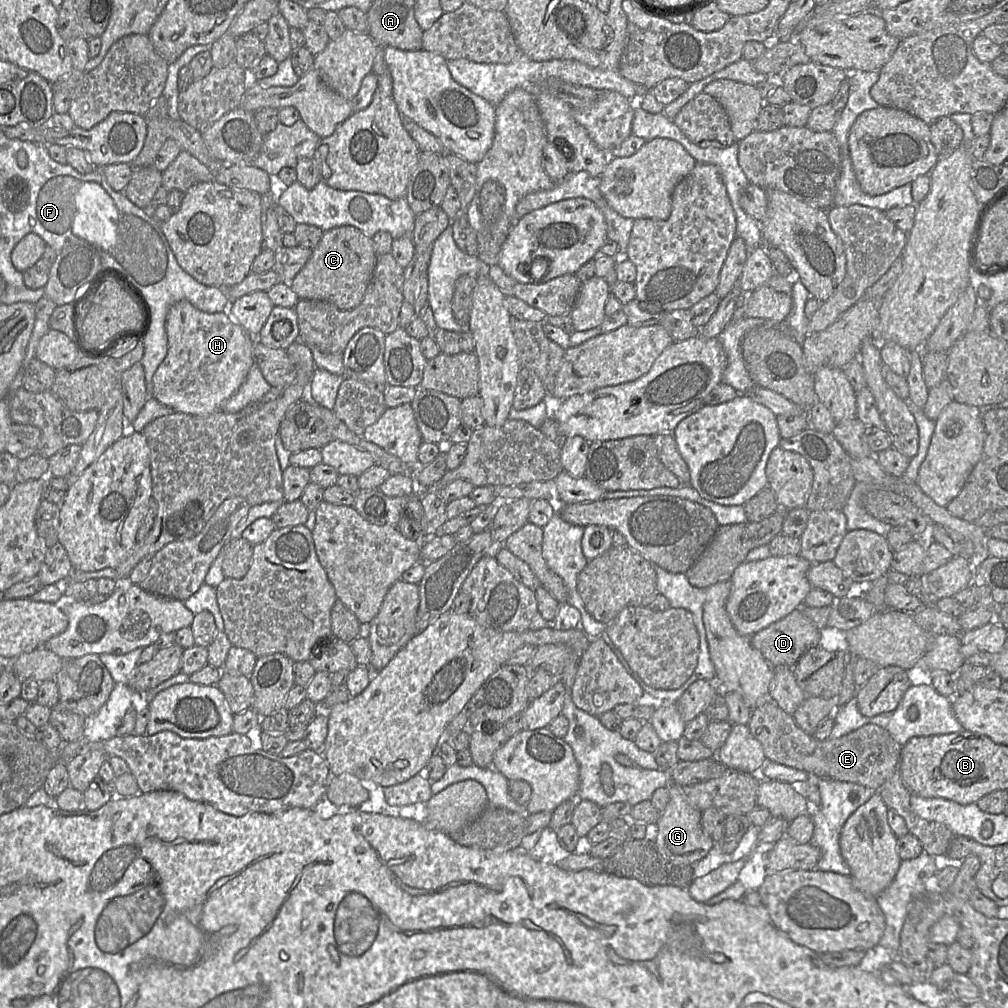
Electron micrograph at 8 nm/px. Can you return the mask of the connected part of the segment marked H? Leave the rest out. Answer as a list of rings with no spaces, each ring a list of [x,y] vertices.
[[[187,300],[171,306],[166,318],[168,351],[153,376],[151,396],[175,412],[209,415],[244,382],[254,363],[256,336],[246,331],[228,310],[204,312]]]

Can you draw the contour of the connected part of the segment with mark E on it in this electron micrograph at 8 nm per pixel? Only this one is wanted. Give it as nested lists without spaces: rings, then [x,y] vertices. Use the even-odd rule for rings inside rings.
[[[768,699],[752,709],[747,726],[752,736],[761,743],[767,760],[803,770],[820,778],[851,782],[877,792],[898,769],[902,746],[887,730],[872,723],[836,739],[827,737],[818,740],[806,734],[796,724],[793,716]]]

